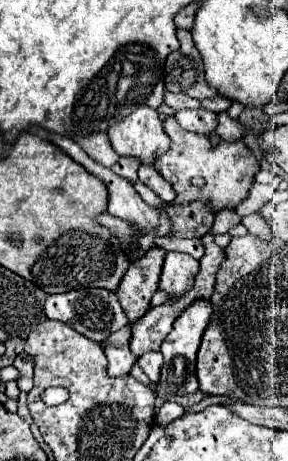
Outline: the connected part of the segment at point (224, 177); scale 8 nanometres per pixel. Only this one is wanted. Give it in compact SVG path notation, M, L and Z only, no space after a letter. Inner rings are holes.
M166 118L164 120L164 130L172 140L172 146L166 154L162 154L156 162L154 168L164 176L166 182L172 184L176 190L176 200L174 204L186 204L194 200L210 202L216 212L220 210L234 210L240 202L248 198L250 186L254 184L254 176L260 170L258 160L252 156L250 148L240 140L240 142L224 142L220 140L218 146L212 146L210 138L198 136L194 132L186 132L176 124L176 118ZM202 176L206 184L202 188L194 188L190 184L192 178Z

